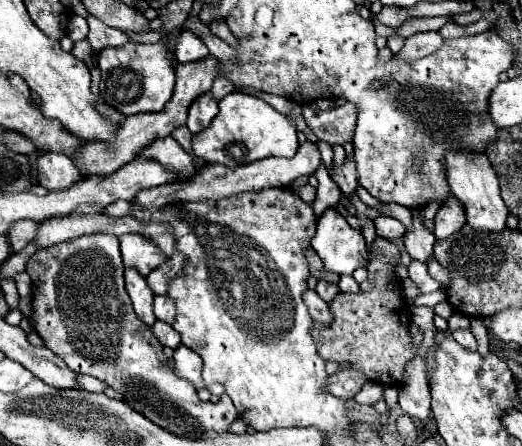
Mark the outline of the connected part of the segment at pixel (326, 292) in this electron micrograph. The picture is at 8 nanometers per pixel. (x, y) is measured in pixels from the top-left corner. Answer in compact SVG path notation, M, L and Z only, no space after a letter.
M319 281L317 283L317 287L315 287L315 291L317 291L317 295L323 299L323 301L331 301L337 293L339 293L339 287L335 285L335 283L327 283L327 281Z

